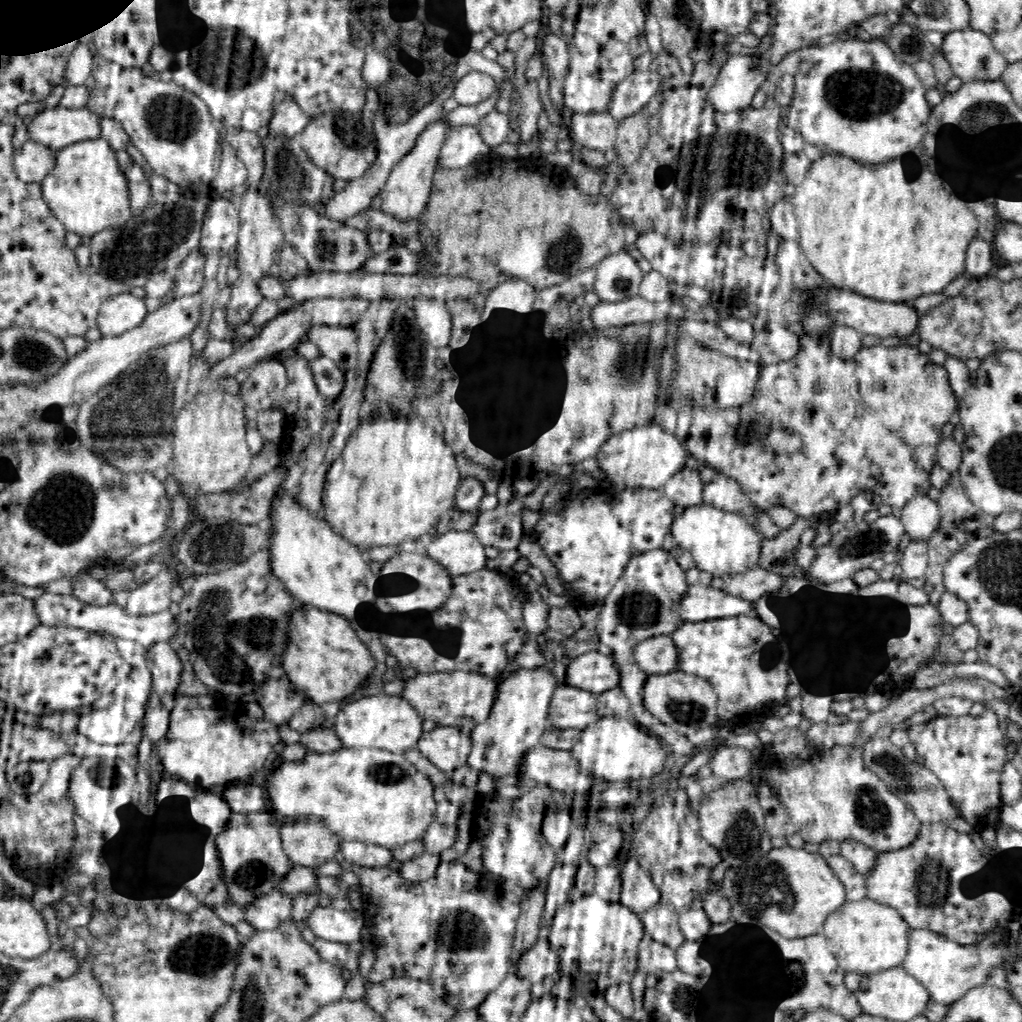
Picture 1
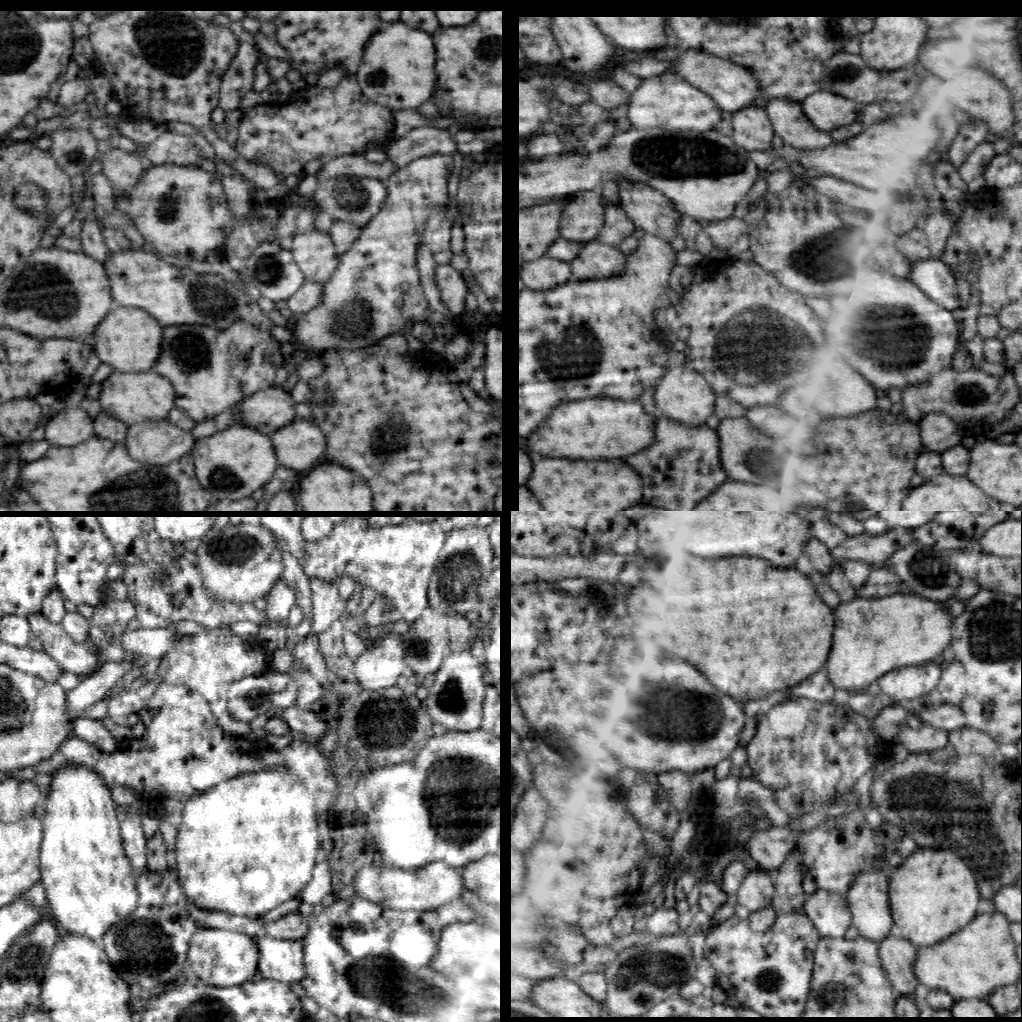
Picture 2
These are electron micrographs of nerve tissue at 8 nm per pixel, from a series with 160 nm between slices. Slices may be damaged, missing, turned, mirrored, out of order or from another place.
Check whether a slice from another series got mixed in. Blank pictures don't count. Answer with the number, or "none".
none

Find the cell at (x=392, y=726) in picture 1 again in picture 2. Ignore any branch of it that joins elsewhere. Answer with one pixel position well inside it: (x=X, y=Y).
(x=665, y=102)

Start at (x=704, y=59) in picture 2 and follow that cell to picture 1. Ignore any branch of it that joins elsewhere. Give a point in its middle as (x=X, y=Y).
(x=458, y=700)

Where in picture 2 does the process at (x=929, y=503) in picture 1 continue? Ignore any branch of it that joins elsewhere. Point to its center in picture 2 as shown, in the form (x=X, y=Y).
(x=757, y=891)

